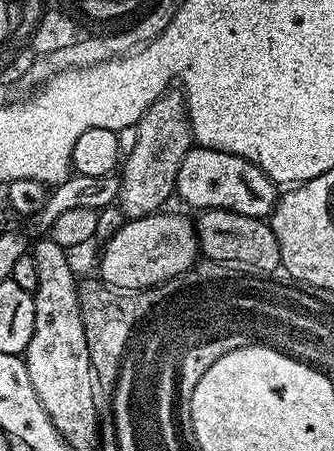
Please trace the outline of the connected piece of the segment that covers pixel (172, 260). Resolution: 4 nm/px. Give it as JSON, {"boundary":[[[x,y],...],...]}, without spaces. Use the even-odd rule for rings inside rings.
{"boundary":[[[157,211],[142,218],[127,220],[117,234],[105,242],[101,280],[115,287],[144,288],[172,280],[179,269],[189,269],[200,253],[193,220],[178,213]]]}

